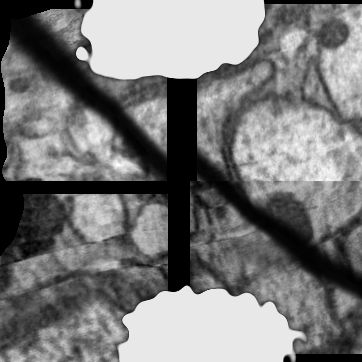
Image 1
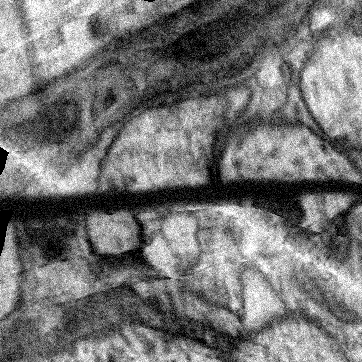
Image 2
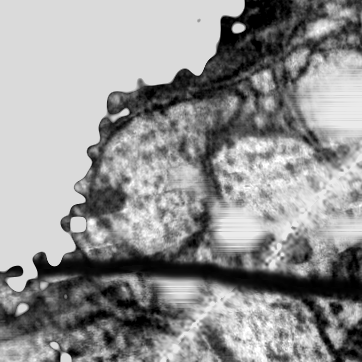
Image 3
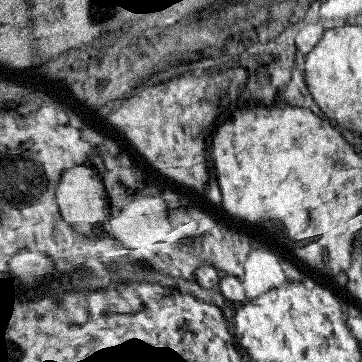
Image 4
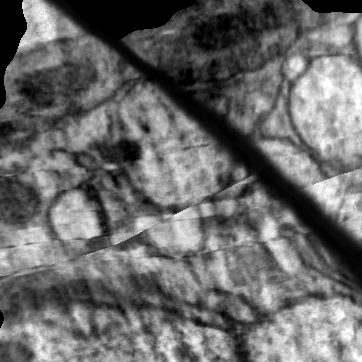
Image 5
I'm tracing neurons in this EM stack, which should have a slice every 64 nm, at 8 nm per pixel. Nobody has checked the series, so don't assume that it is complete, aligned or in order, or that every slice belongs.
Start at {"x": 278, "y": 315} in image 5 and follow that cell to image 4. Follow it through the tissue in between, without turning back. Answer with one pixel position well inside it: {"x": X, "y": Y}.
{"x": 300, "y": 335}

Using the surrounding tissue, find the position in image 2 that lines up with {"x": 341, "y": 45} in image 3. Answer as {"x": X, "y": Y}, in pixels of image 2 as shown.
{"x": 348, "y": 34}

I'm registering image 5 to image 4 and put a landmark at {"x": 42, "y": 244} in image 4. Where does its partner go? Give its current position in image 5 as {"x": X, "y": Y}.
{"x": 38, "y": 260}

